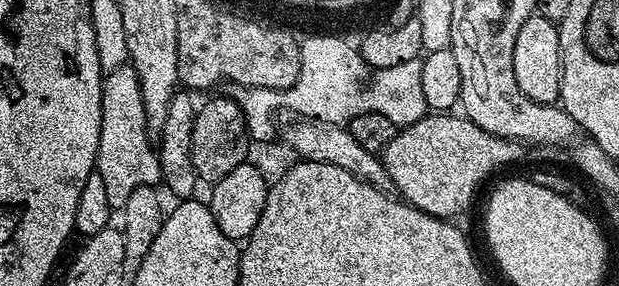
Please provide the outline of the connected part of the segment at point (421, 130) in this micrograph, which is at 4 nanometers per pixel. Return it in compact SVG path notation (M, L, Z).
M428 113L415 124L396 130L393 141L389 141L381 152L381 160L392 178L395 191L412 207L439 219L454 220L454 215L467 211L479 186L490 177L494 171L515 163L525 151L524 144L510 139L502 139L493 133L485 133L481 125L459 113Z

